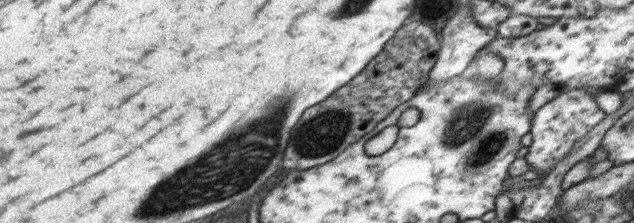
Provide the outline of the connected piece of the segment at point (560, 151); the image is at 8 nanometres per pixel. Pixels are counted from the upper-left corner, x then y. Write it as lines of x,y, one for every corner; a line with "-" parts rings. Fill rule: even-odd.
582,88
566,90
565,93
559,94
553,100
539,108
534,114
531,123
530,133
533,144
529,147
529,153
525,157
526,161
532,166
532,174
537,169
543,171
543,176
547,176
546,172
551,168
555,168
561,162
561,159
571,151
573,145
591,131
595,125
599,124
603,118
605,118
605,112
597,105
595,95
591,95
591,93
586,92

